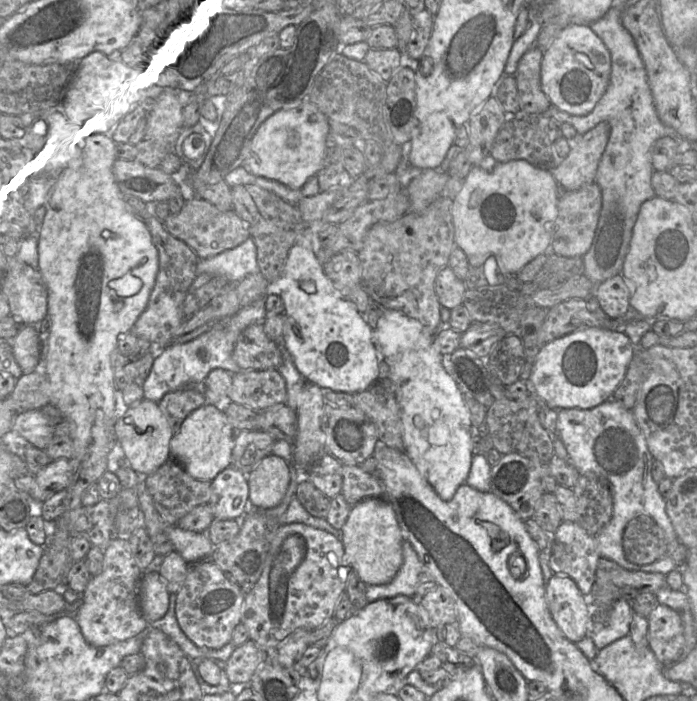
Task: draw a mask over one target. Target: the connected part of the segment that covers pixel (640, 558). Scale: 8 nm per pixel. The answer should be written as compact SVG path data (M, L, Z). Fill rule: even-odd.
M639 513L626 525L622 536L625 558L635 564L651 564L667 553L661 527L649 515Z

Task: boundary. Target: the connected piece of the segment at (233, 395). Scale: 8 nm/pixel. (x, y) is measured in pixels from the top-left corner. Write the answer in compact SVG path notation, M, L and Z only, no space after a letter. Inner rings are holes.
M278 369L240 370L233 374L232 383L227 393L230 401L248 406L254 410L262 410L286 401L285 380Z

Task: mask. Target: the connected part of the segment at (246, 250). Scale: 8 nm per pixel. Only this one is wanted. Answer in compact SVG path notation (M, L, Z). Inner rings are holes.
M250 236L237 246L200 259L196 264L196 275L206 273L221 276L230 283L236 283L247 275L258 272L256 246Z

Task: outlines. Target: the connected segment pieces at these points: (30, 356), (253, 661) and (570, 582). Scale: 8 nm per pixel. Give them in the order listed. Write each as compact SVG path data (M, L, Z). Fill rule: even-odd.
M20 324L17 334L8 340L13 356L23 372L40 369L41 336L38 327Z
M250 638L242 645L236 647L233 653L231 654L230 658L225 663L225 672L229 682L231 684L250 682L254 673L265 661L267 652L273 651L264 650Z
M554 573L546 582L545 590L549 611L564 636L576 644L589 635L589 600L575 581L567 575Z

